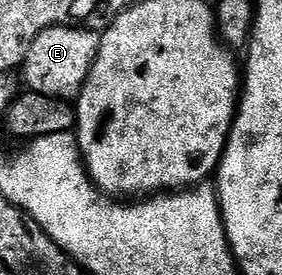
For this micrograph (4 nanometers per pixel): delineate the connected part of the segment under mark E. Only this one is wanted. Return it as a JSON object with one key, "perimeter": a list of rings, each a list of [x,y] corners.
{"perimeter":[[[50,27],[34,40],[20,70],[24,72],[25,87],[34,93],[71,101],[88,80],[89,72],[100,49],[101,33],[84,28]]]}

